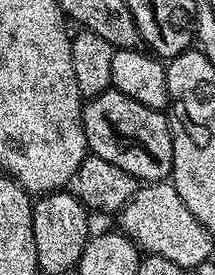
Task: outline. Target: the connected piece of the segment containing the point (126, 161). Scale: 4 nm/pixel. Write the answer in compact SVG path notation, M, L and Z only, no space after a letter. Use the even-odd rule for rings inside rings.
M113 88L89 99L82 107L82 123L89 153L124 168L139 183L149 184L169 179L172 174L172 136L167 115L144 104L136 104Z

